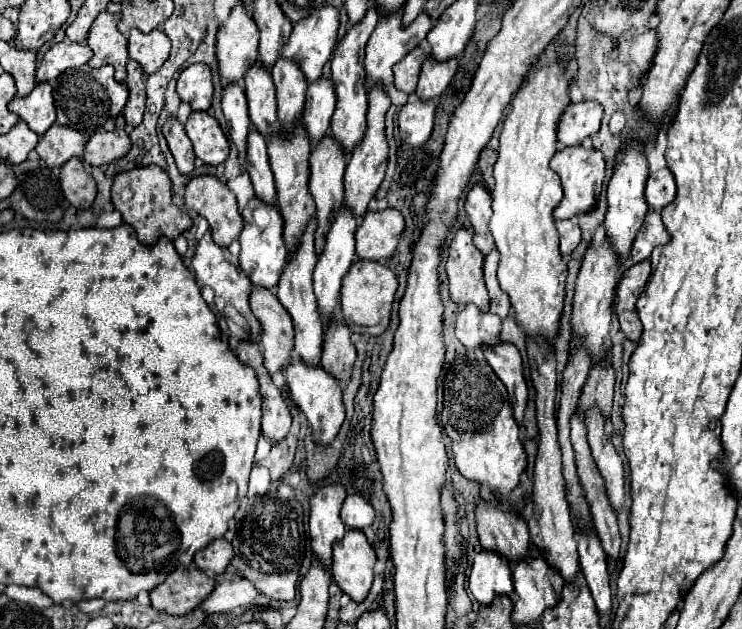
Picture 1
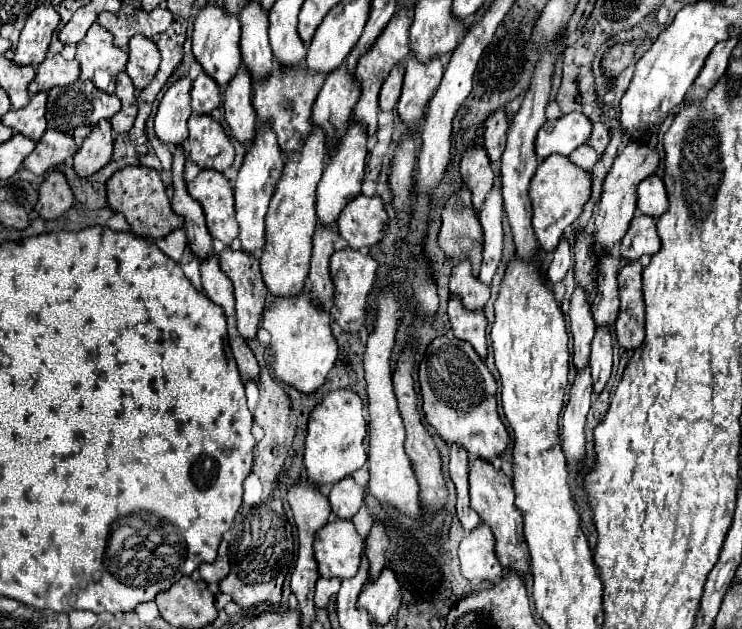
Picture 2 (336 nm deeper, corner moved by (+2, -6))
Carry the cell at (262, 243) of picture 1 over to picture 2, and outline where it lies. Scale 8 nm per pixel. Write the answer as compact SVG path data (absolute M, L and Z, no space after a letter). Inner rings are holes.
M261 125L257 127L257 139L251 143L245 161L239 169L237 181L235 181L235 213L237 213L237 223L239 223L239 239L241 239L241 247L245 253L259 253L265 249L265 215L275 191L277 181L281 179L281 171L283 171L283 153L277 145L277 139L271 131L269 125Z

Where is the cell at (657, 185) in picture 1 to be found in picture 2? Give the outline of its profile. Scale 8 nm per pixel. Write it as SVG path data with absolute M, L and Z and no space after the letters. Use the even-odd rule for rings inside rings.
M649 175L643 183L639 183L637 197L639 197L637 199L637 209L643 215L649 215L649 217L657 219L669 209L665 185L663 185L661 177L657 177L657 175Z

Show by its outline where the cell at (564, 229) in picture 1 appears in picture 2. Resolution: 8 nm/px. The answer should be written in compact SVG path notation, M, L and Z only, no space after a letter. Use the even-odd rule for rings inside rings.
M561 239L557 249L551 255L551 263L547 267L547 277L551 283L563 281L567 269L571 267L571 245L567 243L567 239Z

